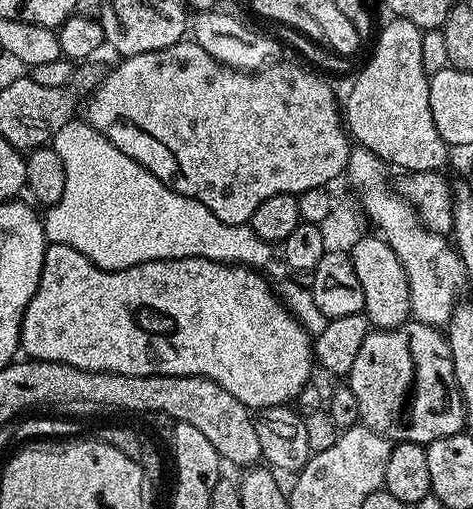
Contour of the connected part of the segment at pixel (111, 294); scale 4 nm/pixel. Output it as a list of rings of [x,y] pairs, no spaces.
[[[49,244],[45,250],[45,261],[43,262],[43,270],[41,271],[41,277],[39,278],[39,286],[35,290],[35,294],[29,300],[27,310],[23,314],[23,322],[21,323],[21,343],[19,345],[20,351],[24,353],[26,357],[35,360],[50,360],[51,362],[69,363],[71,366],[81,367],[83,370],[89,371],[105,371],[114,372],[115,374],[125,375],[185,375],[185,376],[202,376],[205,379],[210,379],[211,382],[218,383],[219,386],[227,390],[228,393],[233,394],[239,402],[246,405],[250,410],[260,410],[263,408],[270,408],[276,404],[289,404],[293,402],[293,399],[300,394],[305,388],[305,383],[309,380],[309,375],[315,371],[315,359],[314,359],[314,341],[311,339],[309,332],[297,321],[296,317],[288,311],[288,309],[281,303],[281,301],[275,295],[274,289],[269,286],[268,282],[264,280],[260,271],[243,268],[240,264],[220,264],[214,260],[208,260],[207,258],[179,258],[178,260],[156,260],[155,262],[143,262],[139,266],[131,266],[130,268],[124,268],[123,270],[115,270],[114,272],[108,272],[103,270],[99,266],[95,266],[95,262],[91,262],[91,258],[87,258],[83,254],[79,254],[79,250],[75,250],[71,246],[63,246],[62,244]]]

